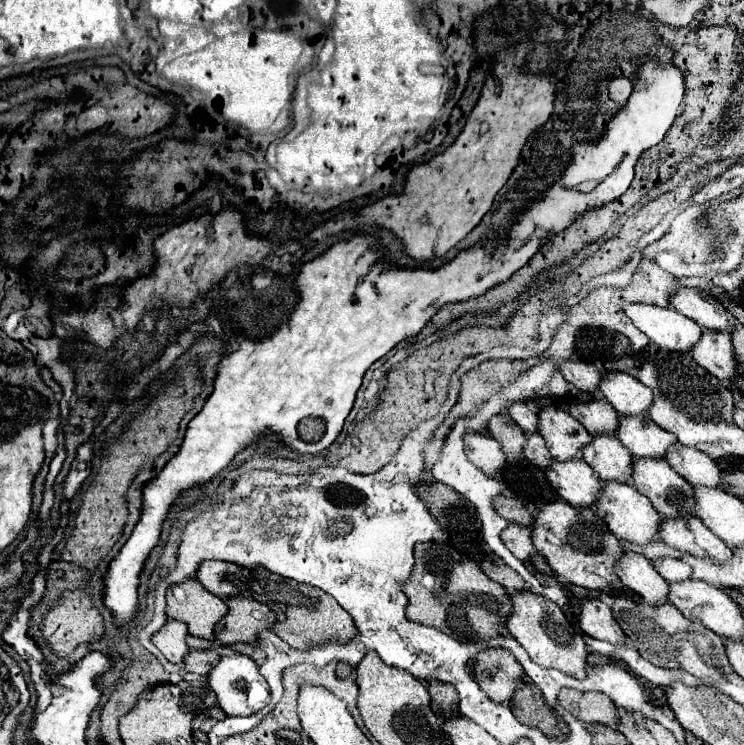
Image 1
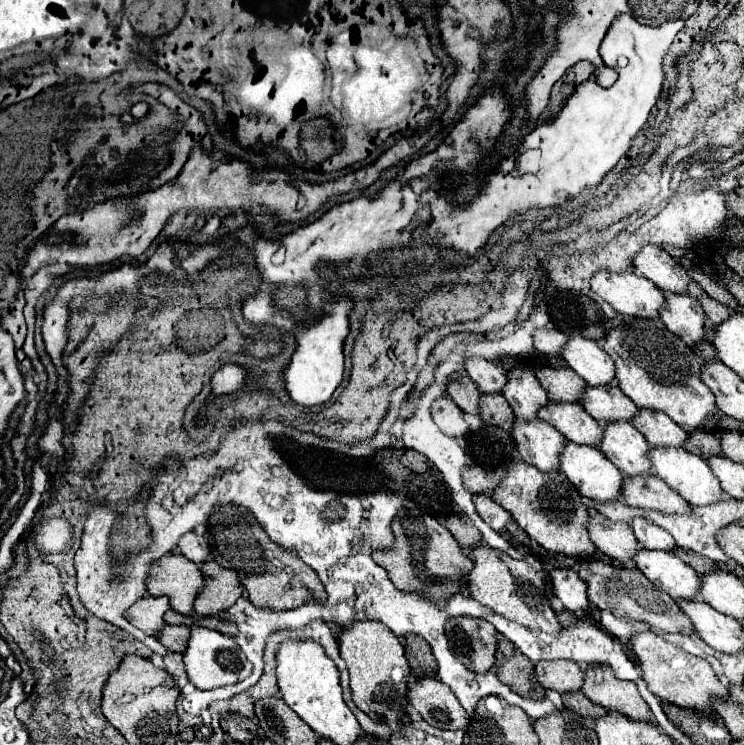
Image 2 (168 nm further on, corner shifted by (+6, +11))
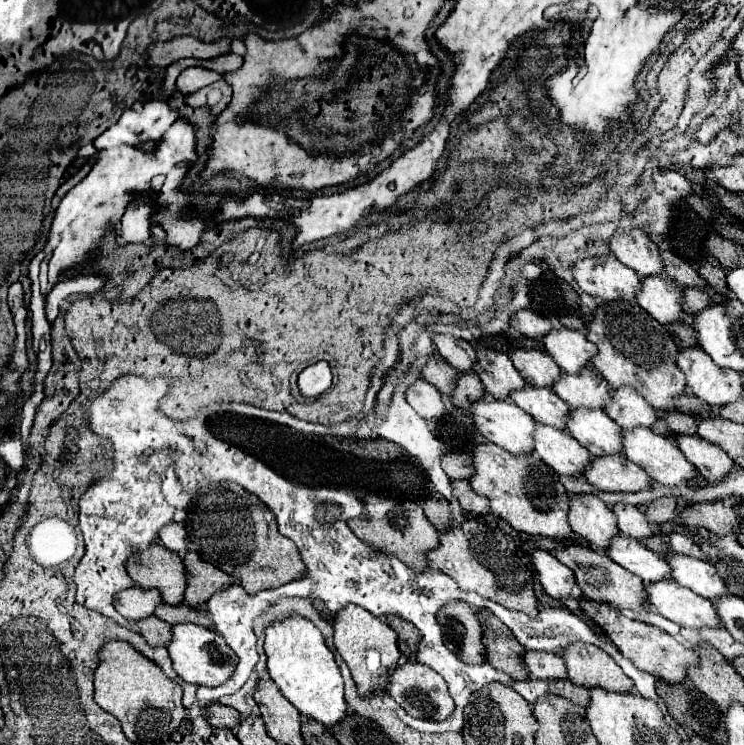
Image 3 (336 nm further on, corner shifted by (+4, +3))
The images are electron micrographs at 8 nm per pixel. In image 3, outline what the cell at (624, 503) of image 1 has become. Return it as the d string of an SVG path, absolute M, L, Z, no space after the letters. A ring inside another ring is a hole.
M535 423L535 451L559 475L577 475L577 477L583 477L581 471L587 465L587 461L591 459L591 455L587 453L587 449L583 449L583 445L579 445L579 441L575 441L567 431L553 429L553 427L543 425L543 423Z

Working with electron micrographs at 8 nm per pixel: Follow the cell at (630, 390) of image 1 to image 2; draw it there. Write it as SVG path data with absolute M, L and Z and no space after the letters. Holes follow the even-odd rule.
M577 335L571 337L563 349L563 359L591 387L611 385L613 381L617 381L617 369L613 367L613 359L601 349L597 341Z

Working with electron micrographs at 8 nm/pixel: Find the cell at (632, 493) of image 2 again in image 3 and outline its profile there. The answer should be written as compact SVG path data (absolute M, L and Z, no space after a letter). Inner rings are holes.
M623 453L607 457L591 457L589 465L583 469L583 477L601 491L635 493L645 491L651 479L635 463L627 461Z

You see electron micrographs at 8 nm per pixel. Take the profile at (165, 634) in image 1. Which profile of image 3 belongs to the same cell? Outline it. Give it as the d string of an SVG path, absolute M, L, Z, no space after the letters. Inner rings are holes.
M133 585L131 589L123 589L123 593L117 593L115 597L115 609L131 621L139 621L153 615L159 603L161 593L157 589L139 589L137 585Z

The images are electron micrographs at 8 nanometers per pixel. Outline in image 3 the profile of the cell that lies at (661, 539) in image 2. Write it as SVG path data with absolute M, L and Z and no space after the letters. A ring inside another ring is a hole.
M615 503L615 505L611 505L611 511L617 517L619 531L625 533L627 537L643 541L643 539L647 539L647 537L653 535L651 527L649 527L649 523L645 519L645 515L637 507L633 507L629 503Z

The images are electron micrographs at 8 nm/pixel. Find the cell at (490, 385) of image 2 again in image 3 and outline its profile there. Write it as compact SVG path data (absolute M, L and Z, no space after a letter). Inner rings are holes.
M433 333L431 339L449 365L453 365L459 371L473 371L475 349L467 341L455 339L449 333Z

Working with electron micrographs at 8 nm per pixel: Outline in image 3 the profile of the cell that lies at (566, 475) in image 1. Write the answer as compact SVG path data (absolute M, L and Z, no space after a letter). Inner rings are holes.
M487 397L477 399L471 403L471 417L475 429L487 441L515 455L533 451L535 419L523 413L523 409L519 409L513 401Z

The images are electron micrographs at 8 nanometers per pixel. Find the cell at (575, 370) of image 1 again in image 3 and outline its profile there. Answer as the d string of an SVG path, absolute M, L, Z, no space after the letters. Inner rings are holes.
M517 311L511 315L511 327L517 329L519 333L523 333L529 339L537 339L543 337L551 331L551 321L547 317L539 317L537 313L523 313Z

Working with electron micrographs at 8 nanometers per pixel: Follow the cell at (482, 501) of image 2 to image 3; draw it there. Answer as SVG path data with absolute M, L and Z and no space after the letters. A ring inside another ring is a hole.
M459 479L459 481L451 481L453 485L453 495L457 497L457 501L461 503L461 507L473 515L483 515L489 511L489 505L487 505L487 499L483 495L477 495L469 481L465 479Z

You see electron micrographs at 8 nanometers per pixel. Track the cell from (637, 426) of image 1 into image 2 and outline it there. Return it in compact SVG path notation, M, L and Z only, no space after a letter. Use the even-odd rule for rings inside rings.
M615 383L605 387L587 387L581 405L601 425L613 421L633 421L633 417L639 413L637 405L633 405L633 401L625 397Z

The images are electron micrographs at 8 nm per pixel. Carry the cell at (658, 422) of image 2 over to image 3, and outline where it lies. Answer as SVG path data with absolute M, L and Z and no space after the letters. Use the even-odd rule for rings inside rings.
M613 389L611 395L611 405L607 405L605 411L613 421L617 421L619 427L651 427L657 421L655 409L651 409L651 405L647 405L647 401L643 401L643 397L635 393L635 389Z

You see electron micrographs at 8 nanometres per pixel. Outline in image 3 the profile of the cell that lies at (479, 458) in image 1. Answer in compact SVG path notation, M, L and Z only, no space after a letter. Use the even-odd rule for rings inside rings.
M417 379L405 393L407 403L423 417L423 419L433 419L439 421L445 415L445 405L441 401L441 395L437 387L427 383L425 379Z

